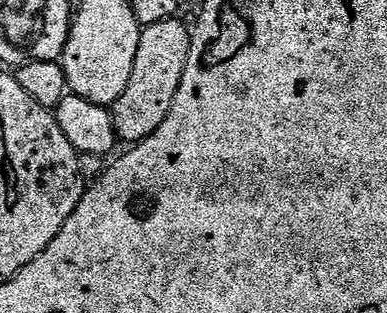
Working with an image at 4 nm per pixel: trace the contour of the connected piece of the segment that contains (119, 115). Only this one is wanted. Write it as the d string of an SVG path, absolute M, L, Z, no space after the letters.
M179 17L168 18L141 29L130 84L126 84L126 92L110 107L116 137L121 143L135 144L149 138L162 120L166 120L170 104L174 104L174 96L178 96L178 84L182 84L182 72L186 72L192 43L189 23L180 21Z

